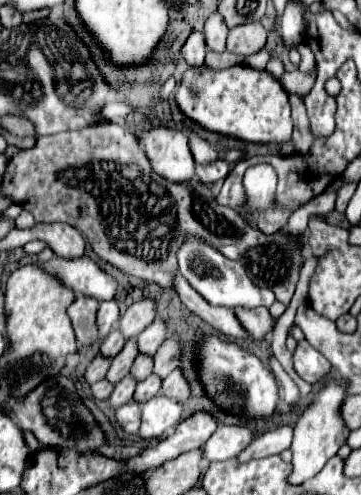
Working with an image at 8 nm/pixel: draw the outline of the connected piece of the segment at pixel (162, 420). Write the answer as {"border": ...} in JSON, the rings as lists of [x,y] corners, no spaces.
{"border":[[[163,396],[151,398],[151,402],[145,402],[141,410],[139,436],[145,440],[161,438],[167,430],[175,428],[181,422],[181,410],[183,408],[179,402],[171,402]]]}

